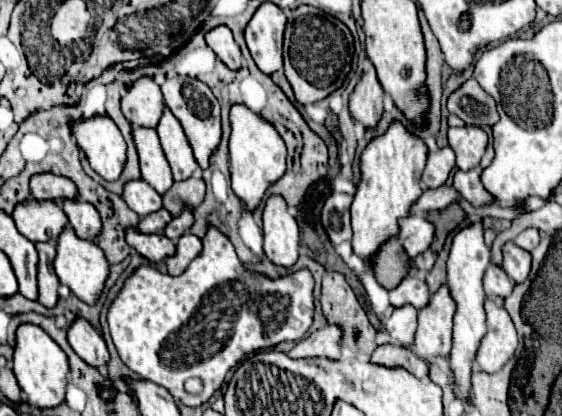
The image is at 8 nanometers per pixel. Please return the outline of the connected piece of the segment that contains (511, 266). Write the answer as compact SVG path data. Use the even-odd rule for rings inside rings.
M508 241L502 251L504 251L502 269L506 271L506 275L512 279L512 283L524 283L530 273L530 263L532 263L530 253L520 249L512 241Z

